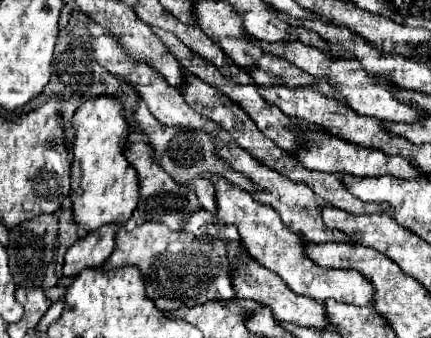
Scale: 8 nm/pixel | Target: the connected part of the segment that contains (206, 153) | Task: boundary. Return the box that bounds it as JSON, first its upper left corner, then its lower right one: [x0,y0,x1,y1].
[134,102,246,214]

